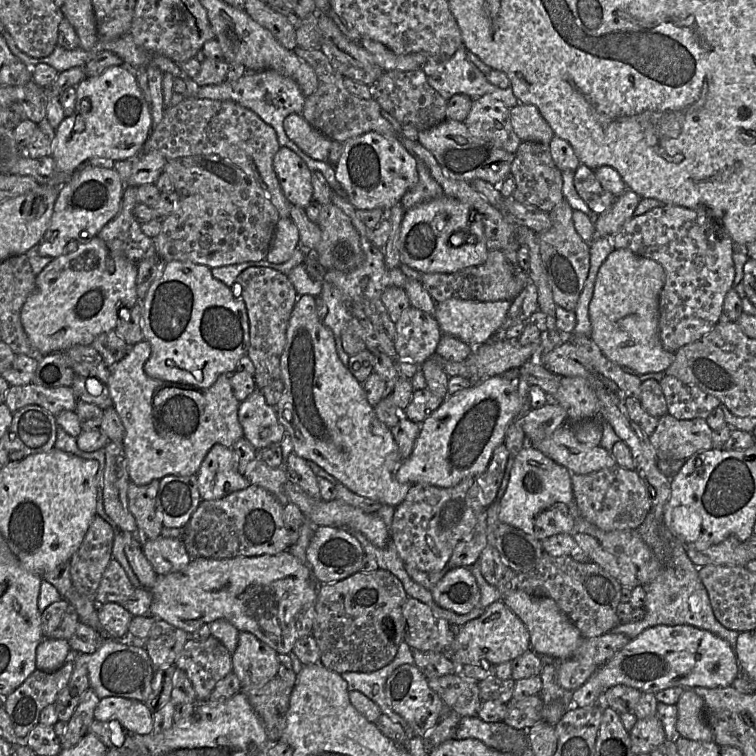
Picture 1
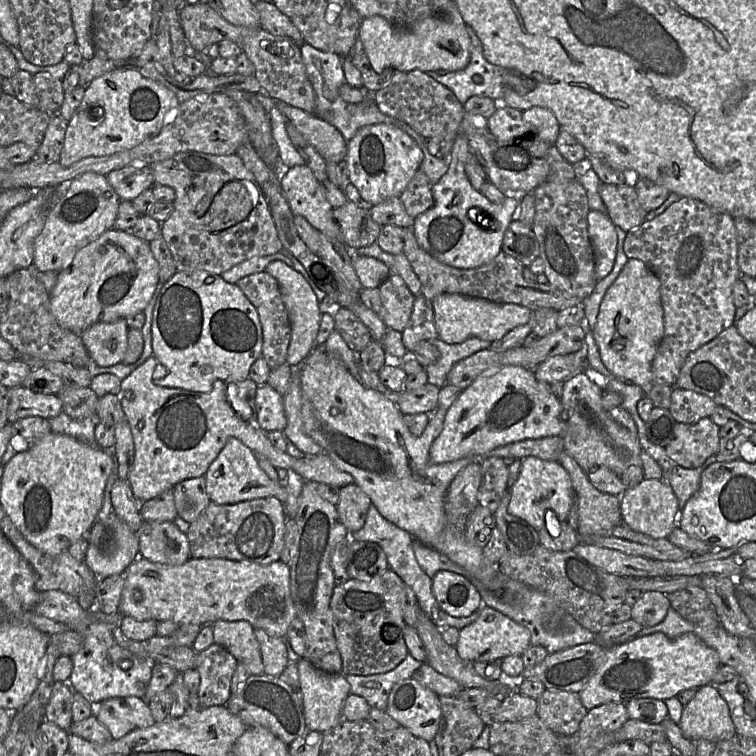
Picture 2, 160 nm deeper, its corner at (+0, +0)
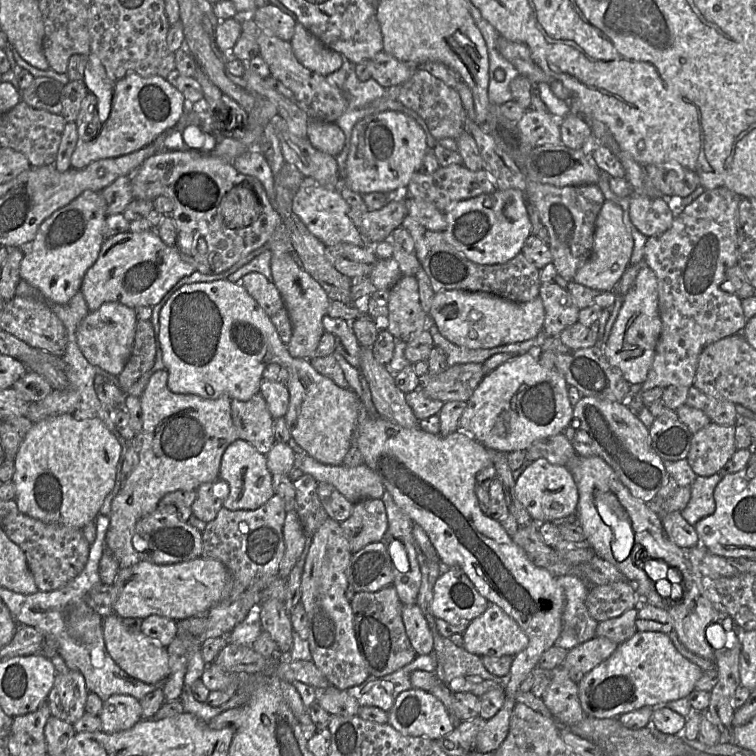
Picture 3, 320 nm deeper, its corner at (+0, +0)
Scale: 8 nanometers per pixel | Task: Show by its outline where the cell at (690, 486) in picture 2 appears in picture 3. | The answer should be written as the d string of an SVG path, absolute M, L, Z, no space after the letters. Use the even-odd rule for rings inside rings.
M721 470L711 476L697 476L690 485L691 497L681 514L690 524L695 525L702 518L715 512L714 490L723 478Z

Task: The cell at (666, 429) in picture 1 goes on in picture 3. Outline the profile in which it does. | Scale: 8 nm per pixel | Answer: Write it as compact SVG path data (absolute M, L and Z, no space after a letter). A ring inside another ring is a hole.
M710 422L692 435L686 460L697 476L708 477L719 472L736 450L735 425Z

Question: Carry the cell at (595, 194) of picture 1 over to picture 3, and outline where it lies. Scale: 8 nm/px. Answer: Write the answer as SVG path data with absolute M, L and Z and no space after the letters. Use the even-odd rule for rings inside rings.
M629 195L629 216L636 229L647 237L658 236L673 224L674 216L664 197Z

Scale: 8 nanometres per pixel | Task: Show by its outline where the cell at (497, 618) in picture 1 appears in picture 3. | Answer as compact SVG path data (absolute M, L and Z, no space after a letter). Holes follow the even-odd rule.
M490 604L462 633L463 648L482 656L515 656L529 643L517 622L499 606Z

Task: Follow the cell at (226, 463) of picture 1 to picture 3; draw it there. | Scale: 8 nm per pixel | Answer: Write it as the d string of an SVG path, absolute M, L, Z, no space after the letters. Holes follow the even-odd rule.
M243 439L231 443L223 453L219 478L230 486L230 493L223 506L230 510L256 510L274 494L272 473L268 469L267 457Z

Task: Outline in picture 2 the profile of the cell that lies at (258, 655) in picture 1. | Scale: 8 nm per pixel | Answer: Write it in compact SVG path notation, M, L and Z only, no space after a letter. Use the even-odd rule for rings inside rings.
M254 628L259 642L264 674L280 676L290 662L287 656L285 639L271 636L261 628Z

